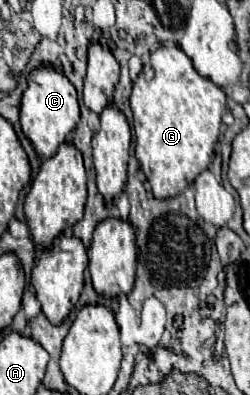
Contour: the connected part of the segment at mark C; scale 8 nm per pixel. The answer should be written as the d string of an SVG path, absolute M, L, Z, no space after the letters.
M43 64L35 68L29 74L27 90L23 92L23 100L21 100L21 126L23 126L23 132L31 138L35 152L41 158L53 156L59 144L67 140L77 120L79 120L77 90L71 84L71 80L65 76L65 72L51 64Z

